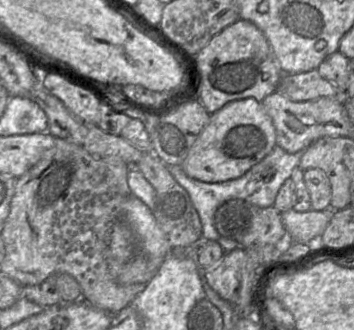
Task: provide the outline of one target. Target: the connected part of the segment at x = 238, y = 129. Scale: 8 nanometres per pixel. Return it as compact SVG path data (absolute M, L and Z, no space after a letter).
M252 97L234 100L211 114L181 168L190 178L206 183L237 179L265 158L275 146L276 131L261 102Z

